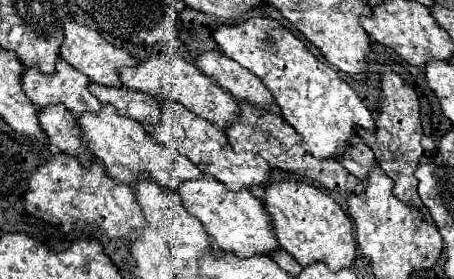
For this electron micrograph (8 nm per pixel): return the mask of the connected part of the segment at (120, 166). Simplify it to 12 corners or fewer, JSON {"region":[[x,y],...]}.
{"region":[[103,104],[77,118],[111,176],[169,190],[203,176],[177,148]]}

